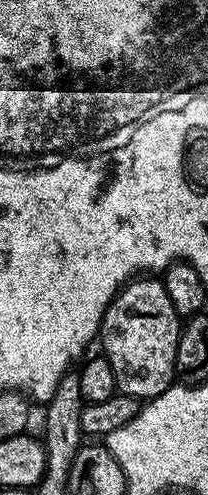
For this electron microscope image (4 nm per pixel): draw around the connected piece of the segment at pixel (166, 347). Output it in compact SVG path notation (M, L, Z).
M136 277L130 283L123 284L114 301L107 306L103 315L101 328L101 343L103 339L102 354L113 365L115 386L120 392L140 401L148 401L165 393L172 386L176 378L175 354L179 340L181 316L173 309L173 301L169 301L169 293L165 293L165 285L159 277Z

